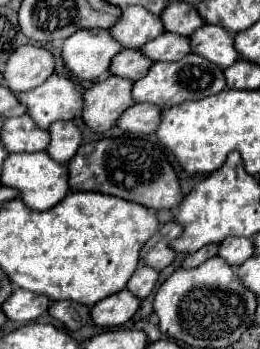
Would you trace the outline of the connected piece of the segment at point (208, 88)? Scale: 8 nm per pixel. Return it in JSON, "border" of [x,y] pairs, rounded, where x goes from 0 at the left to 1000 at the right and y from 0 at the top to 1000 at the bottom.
{"border":[[[712,158],[688,181],[588,181],[558,221],[512,238],[512,289],[519,295],[581,295],[612,312],[650,312],[712,289],[758,289],[804,272],[827,272],[865,255],[865,221],[850,192],[819,192],[796,169],[765,158]]]}

